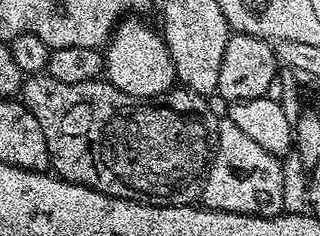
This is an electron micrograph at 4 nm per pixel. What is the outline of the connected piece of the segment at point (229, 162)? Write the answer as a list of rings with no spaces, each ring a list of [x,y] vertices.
[[[220,116],[215,127],[215,156],[203,178],[202,204],[209,209],[243,213],[247,217],[278,217],[284,212],[283,196],[287,193],[283,164],[280,158],[265,151],[265,147],[253,143],[237,123]]]

